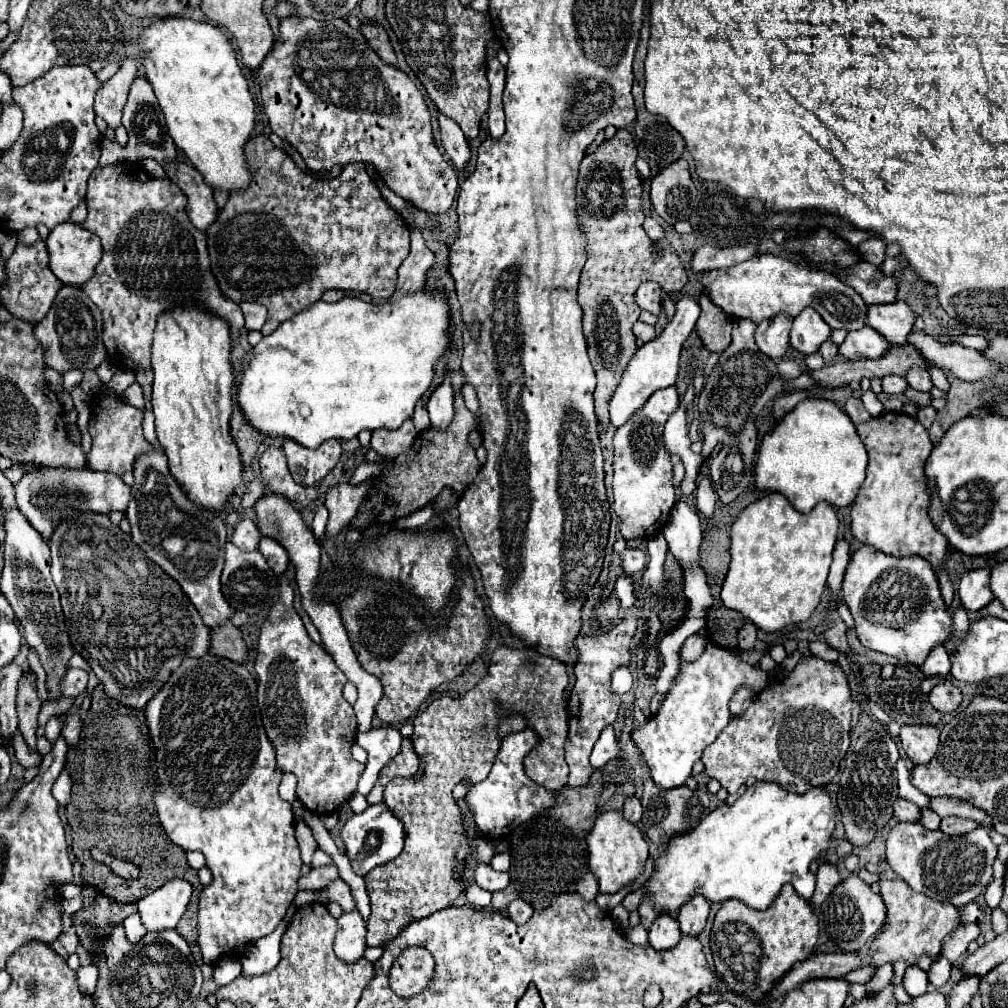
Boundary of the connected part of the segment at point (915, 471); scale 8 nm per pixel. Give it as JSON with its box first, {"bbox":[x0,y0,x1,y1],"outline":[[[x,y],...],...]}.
{"bbox":[852,412,950,572],"outline":[[[884,412],[880,418],[872,418],[856,428],[870,460],[866,480],[852,504],[854,538],[862,544],[878,548],[888,556],[920,556],[930,562],[934,572],[946,570],[950,544],[928,514],[932,492],[928,488],[924,466],[930,458],[932,442],[926,428],[904,412]]]}

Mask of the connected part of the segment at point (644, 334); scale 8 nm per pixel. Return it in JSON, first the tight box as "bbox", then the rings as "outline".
{"bbox":[634,320,656,342],"outline":[[[640,320],[634,324],[634,334],[636,334],[636,338],[642,340],[642,342],[648,342],[648,340],[654,340],[654,338],[656,338],[654,326],[648,326],[648,324],[640,322]]]}

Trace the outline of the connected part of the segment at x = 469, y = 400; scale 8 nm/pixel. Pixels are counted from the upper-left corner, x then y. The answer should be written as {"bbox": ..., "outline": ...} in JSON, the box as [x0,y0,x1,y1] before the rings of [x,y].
{"bbox":[461,384,479,426],"outline":[[[464,384],[461,391],[466,407],[476,416],[476,422],[478,424],[477,426],[479,426],[479,402],[476,396],[475,389],[470,384]]]}

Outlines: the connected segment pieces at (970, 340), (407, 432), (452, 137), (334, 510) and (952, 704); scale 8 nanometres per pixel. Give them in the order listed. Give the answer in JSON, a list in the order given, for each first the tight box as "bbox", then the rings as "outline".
[{"bbox":[950,336,988,350],"outline":[[[954,336],[954,338],[950,338],[950,342],[968,346],[968,348],[976,348],[976,350],[982,350],[988,344],[988,340],[984,336]]]},{"bbox":[370,420,418,460],"outline":[[[408,420],[406,424],[402,424],[402,428],[394,430],[394,432],[386,432],[386,430],[372,432],[372,444],[370,446],[380,458],[392,460],[400,454],[406,454],[412,448],[416,436],[418,436],[418,432],[416,432],[412,420]]]},{"bbox":[438,114,472,170],"outline":[[[438,114],[438,122],[440,122],[442,146],[444,146],[446,154],[448,154],[448,158],[454,162],[454,166],[458,170],[464,170],[468,166],[468,162],[470,162],[470,156],[472,156],[468,140],[464,138],[460,126],[454,120]]]},{"bbox":[326,480,374,536],"outline":[[[374,480],[360,482],[356,486],[352,484],[338,484],[332,486],[326,494],[326,508],[330,512],[326,536],[338,536],[342,528],[346,528],[358,514],[360,504],[368,496],[368,492],[374,488]]]},{"bbox":[930,680,962,712],"outline":[[[950,680],[938,682],[930,692],[930,704],[938,712],[954,712],[962,702],[962,692]]]}]

